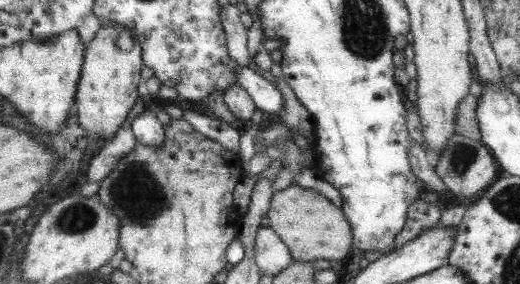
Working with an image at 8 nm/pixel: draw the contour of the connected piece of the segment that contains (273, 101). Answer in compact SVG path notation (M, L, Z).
M241 66L235 71L236 84L241 86L254 101L255 107L264 113L277 113L283 105L279 91L261 75Z

